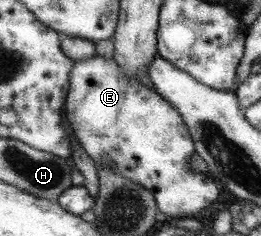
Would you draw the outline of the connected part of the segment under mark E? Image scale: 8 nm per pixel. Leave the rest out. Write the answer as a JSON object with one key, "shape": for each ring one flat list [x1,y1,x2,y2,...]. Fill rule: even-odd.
{"shape":[[95,55,73,62,65,111,75,139,94,164,151,191,161,213,193,217,215,201,219,191,213,177,185,171,185,155,189,159,196,147,179,112,153,88,125,78,113,59]]}

